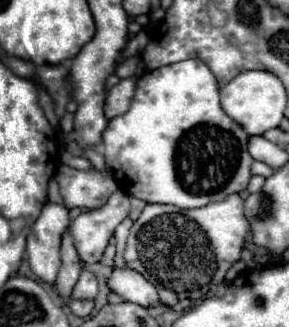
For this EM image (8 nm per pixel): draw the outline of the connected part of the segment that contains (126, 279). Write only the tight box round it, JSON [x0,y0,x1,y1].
[108,267,160,307]

